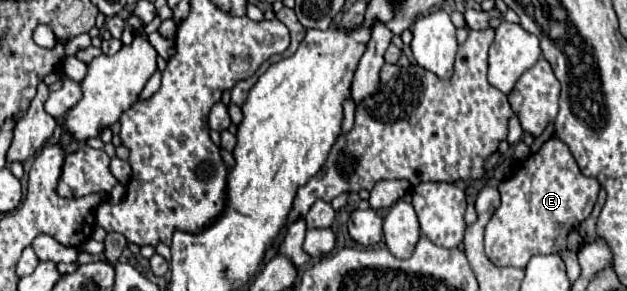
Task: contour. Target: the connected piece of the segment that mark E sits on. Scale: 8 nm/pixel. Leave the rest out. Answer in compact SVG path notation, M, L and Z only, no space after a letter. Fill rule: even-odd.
M552 137L542 149L520 163L516 173L500 183L502 205L484 229L484 251L498 267L526 267L530 257L564 253L566 237L584 221L596 203L600 183L584 177L568 145Z

